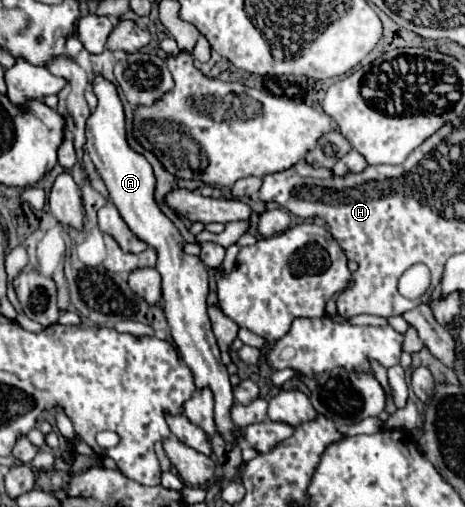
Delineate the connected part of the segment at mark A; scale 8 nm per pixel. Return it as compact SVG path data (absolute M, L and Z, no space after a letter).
M94 77L94 93L98 97L98 107L88 119L86 125L86 151L94 161L106 189L110 193L112 203L118 207L122 219L130 227L130 231L152 247L158 255L156 271L162 275L162 309L166 313L166 321L170 325L172 341L182 357L182 361L190 367L194 375L196 389L210 389L214 395L214 419L218 433L228 443L236 443L242 437L242 431L230 419L230 411L236 403L232 395L230 375L220 361L220 349L210 329L210 319L206 313L206 295L208 295L208 267L200 261L200 257L184 253L184 237L176 229L176 225L162 213L154 199L156 179L150 163L144 155L136 153L126 139L126 121L122 101L116 93L116 87L104 77Z

